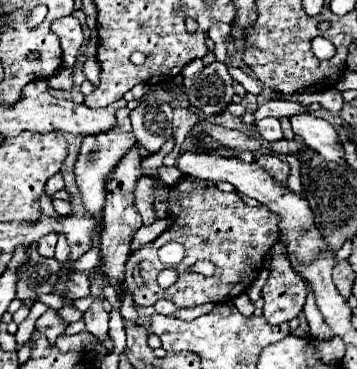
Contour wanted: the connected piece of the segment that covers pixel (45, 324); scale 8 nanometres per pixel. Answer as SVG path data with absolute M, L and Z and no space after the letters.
M48 309L48 311L36 321L36 331L38 331L40 335L44 335L50 345L54 345L54 341L56 341L58 335L62 335L64 327L66 327L66 323L60 323L60 319L56 319L56 313L54 313L52 309Z

